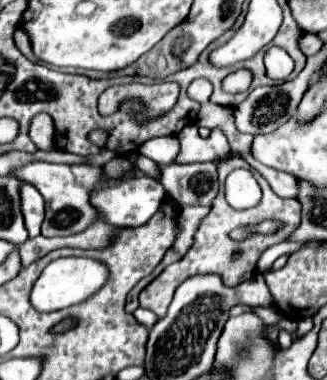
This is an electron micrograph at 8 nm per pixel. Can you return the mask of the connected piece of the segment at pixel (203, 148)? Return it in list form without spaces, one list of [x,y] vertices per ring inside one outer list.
[[[191,124],[189,128],[183,128],[185,134],[177,136],[181,142],[179,156],[175,158],[177,164],[183,162],[205,162],[205,160],[215,160],[223,158],[229,152],[227,138],[223,136],[221,130],[213,130],[209,138],[201,138],[197,134],[197,126]]]

